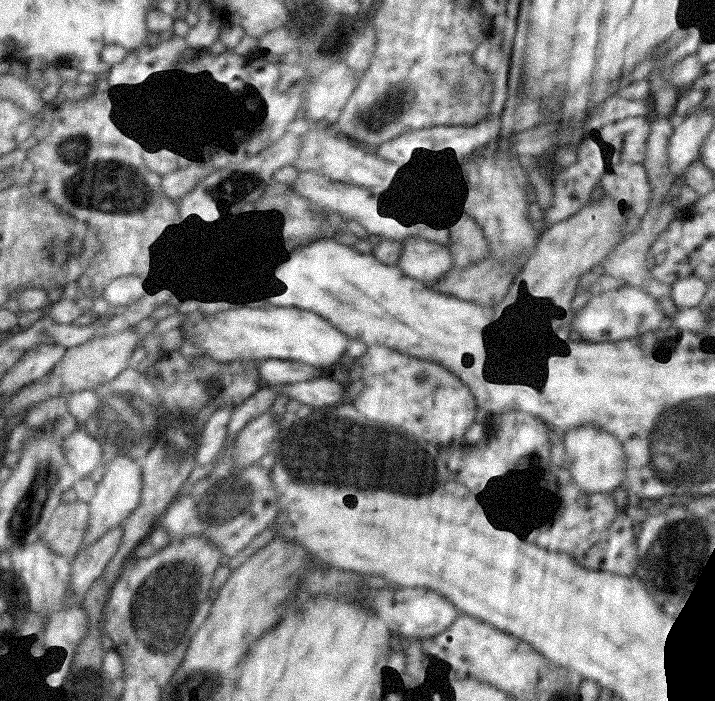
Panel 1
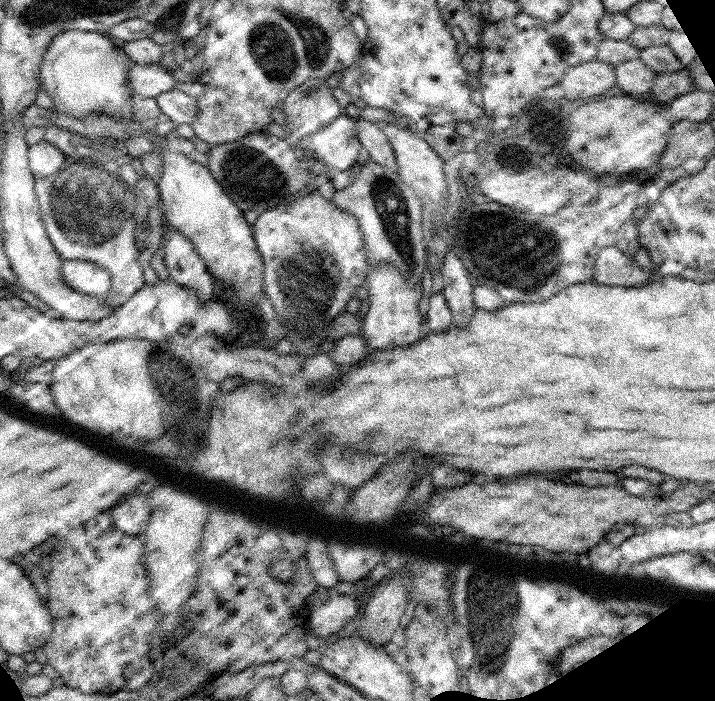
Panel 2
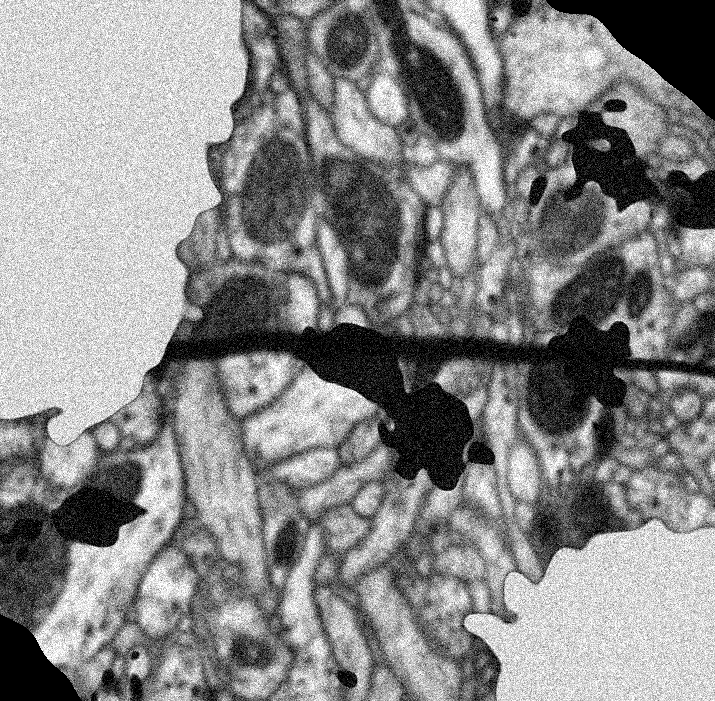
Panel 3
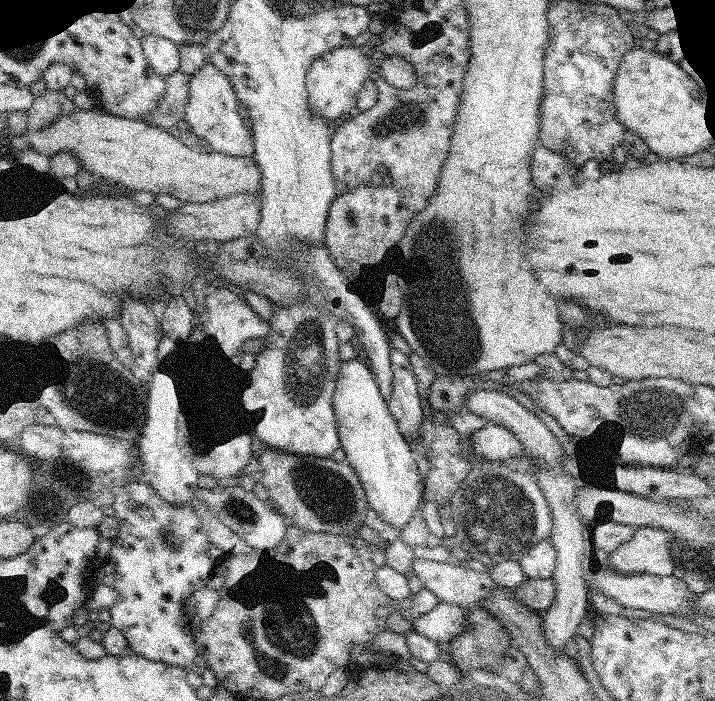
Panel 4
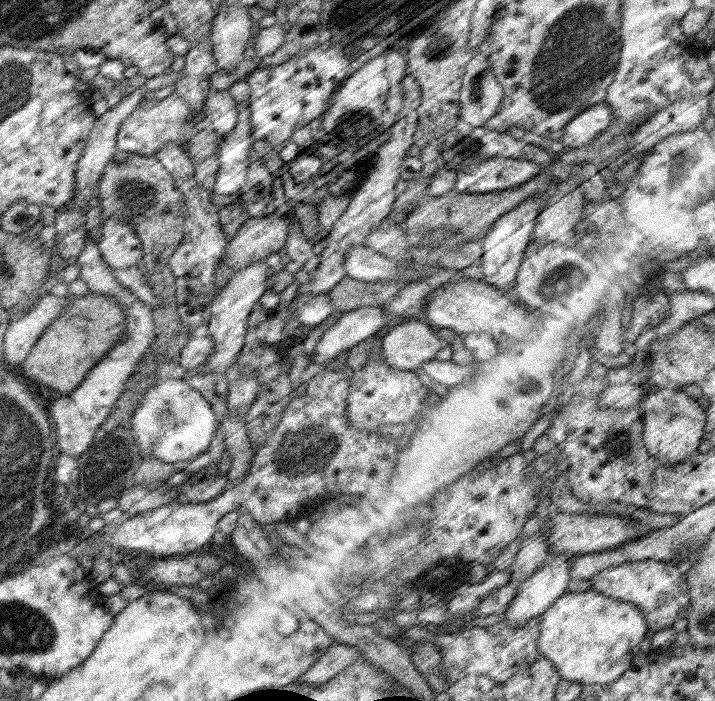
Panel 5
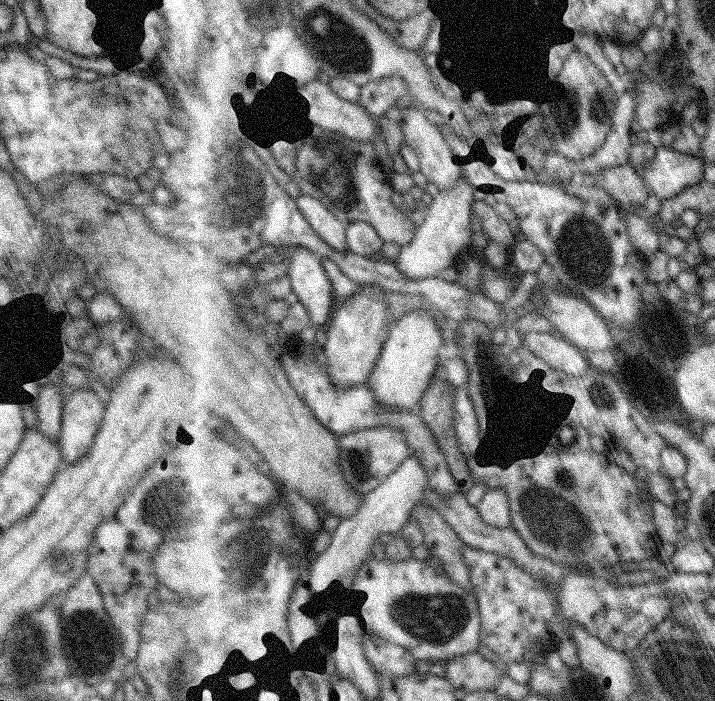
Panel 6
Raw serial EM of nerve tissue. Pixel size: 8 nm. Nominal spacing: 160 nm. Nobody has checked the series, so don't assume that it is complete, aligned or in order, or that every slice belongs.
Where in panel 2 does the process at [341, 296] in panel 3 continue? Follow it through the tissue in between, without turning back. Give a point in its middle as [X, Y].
[91, 279]

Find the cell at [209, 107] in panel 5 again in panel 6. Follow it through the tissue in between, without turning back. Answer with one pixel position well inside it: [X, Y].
[615, 151]

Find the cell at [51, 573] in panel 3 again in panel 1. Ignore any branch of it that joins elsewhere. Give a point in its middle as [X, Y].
[685, 419]

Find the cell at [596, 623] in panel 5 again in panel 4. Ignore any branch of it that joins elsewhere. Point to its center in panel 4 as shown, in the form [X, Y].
[655, 98]

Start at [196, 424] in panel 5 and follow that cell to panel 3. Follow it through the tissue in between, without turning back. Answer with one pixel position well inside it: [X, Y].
[387, 101]

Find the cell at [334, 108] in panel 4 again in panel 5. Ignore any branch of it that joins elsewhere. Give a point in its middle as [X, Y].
[674, 425]

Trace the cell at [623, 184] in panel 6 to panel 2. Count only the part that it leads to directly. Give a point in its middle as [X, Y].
[311, 106]

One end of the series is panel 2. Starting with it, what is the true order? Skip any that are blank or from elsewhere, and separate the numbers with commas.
2, 4, 1, 3, 6, 5

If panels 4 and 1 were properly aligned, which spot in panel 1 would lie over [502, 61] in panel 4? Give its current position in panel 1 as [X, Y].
[544, 601]

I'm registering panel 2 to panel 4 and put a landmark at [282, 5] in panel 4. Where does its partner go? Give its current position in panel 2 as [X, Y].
[409, 622]

